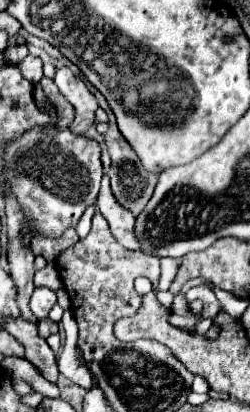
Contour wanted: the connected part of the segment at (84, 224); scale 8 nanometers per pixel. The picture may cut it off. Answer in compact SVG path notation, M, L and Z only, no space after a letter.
M91 205L91 207L83 213L83 217L81 217L79 223L77 223L77 233L79 233L79 237L85 237L85 235L89 233L89 229L91 229L91 219L93 219L95 213L97 213L95 205Z

